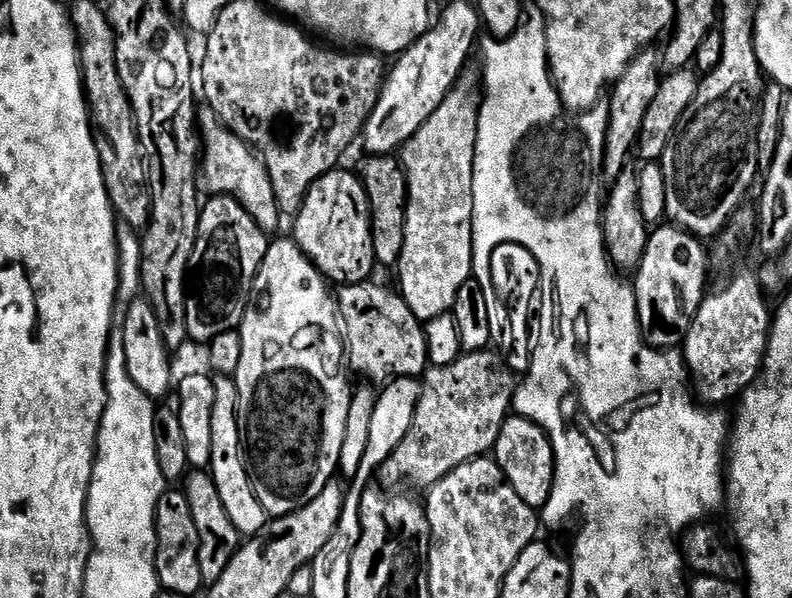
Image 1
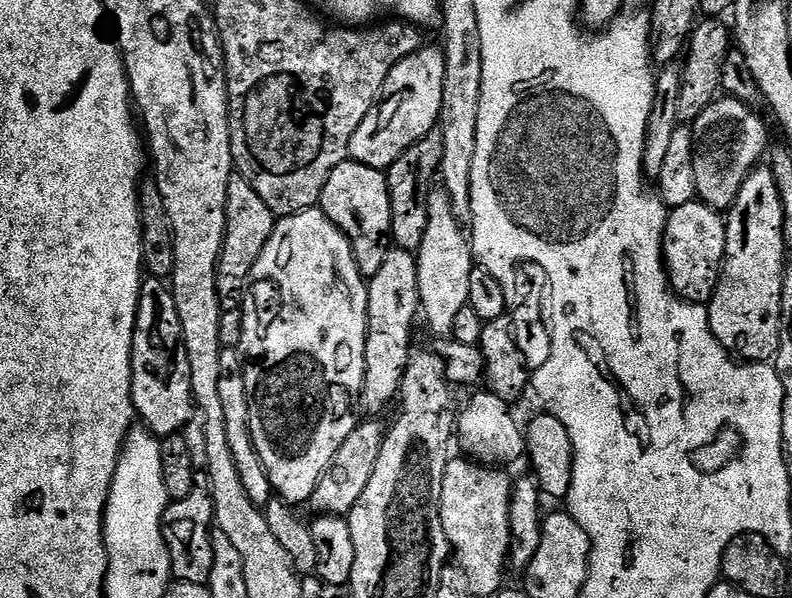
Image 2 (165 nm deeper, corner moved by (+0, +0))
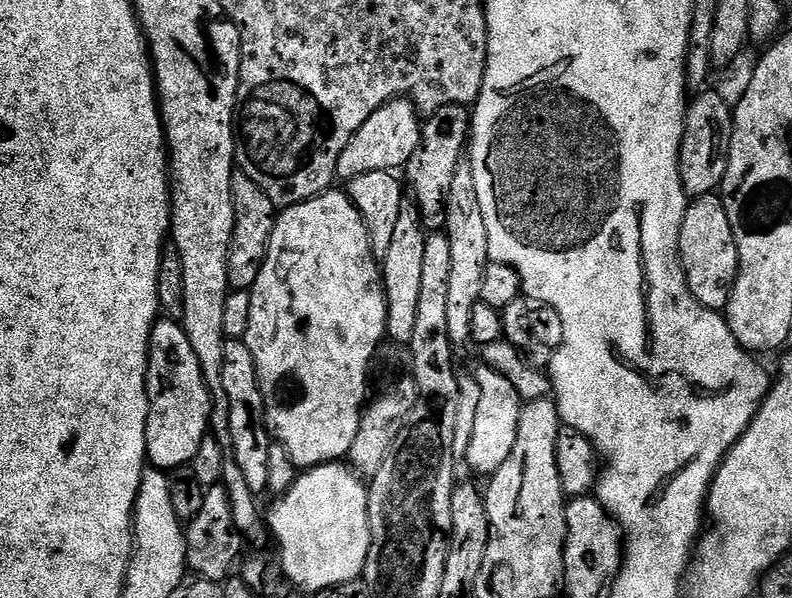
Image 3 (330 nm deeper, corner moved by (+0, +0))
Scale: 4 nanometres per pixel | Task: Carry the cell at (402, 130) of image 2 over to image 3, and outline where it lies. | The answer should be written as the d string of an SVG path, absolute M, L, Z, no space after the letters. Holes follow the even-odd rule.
M397 98L389 104L384 104L350 138L346 150L342 150L342 158L338 158L336 175L341 181L347 182L362 174L371 172L392 172L396 168L403 169L408 160L418 150L420 133L422 131L422 116L417 112L411 99Z

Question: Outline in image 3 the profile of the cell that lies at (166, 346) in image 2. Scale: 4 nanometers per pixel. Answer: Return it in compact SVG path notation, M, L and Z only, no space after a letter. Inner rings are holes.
M157 319L148 343L148 425L146 426L147 463L161 470L191 465L198 446L209 435L212 423L212 395L198 366L198 354L190 346L181 321Z

